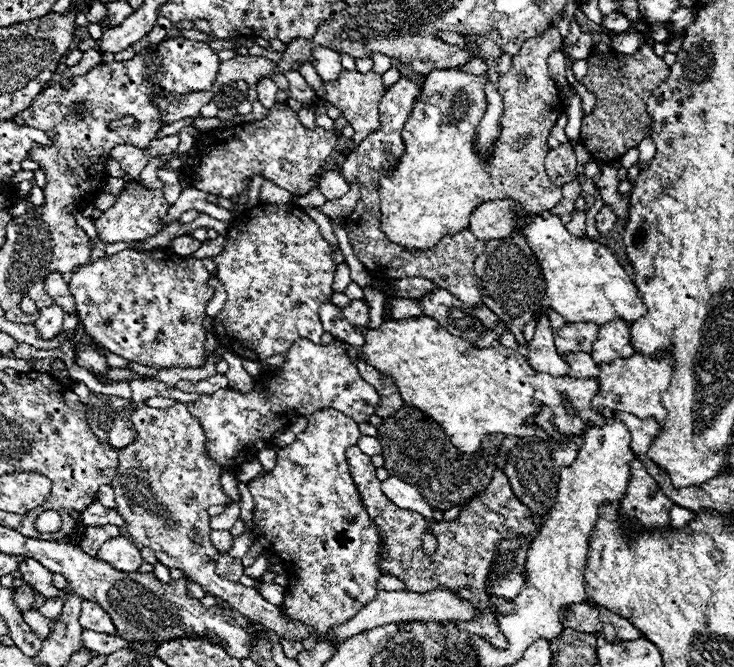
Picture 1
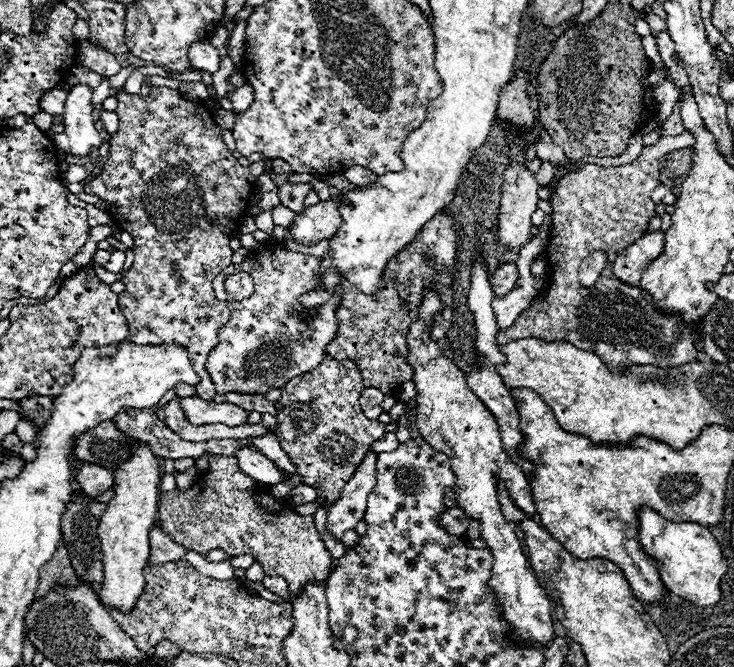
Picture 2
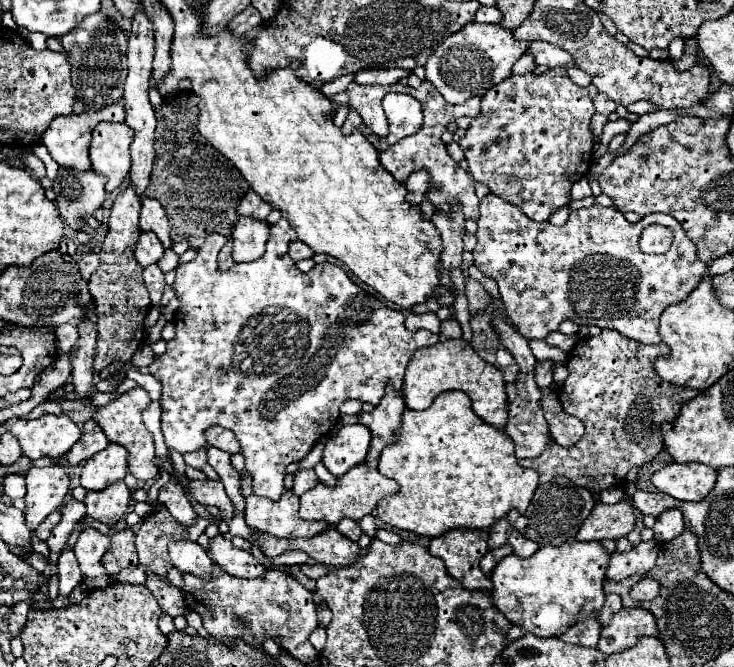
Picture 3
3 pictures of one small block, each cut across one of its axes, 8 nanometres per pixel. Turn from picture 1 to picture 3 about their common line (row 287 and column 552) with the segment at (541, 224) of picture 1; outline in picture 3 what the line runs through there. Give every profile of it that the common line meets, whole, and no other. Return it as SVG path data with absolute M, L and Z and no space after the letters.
M566 542L560 546L544 546L530 558L518 558L514 554L506 556L490 574L494 584L492 600L498 610L502 610L512 624L522 626L526 632L536 636L560 636L576 622L586 618L600 620L600 610L604 606L604 580L606 568L610 564L610 552L602 542Z

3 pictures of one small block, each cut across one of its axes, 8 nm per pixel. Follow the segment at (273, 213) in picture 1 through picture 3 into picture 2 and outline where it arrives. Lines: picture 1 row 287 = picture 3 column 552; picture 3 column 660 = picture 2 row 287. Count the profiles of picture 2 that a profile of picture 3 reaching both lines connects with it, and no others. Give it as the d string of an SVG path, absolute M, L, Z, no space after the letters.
M269 244L264 250L254 250L246 256L246 262L224 268L214 278L214 292L218 300L226 300L224 280L236 272L248 272L254 280L254 294L240 302L228 302L230 320L220 330L218 346L208 354L206 372L214 382L216 394L244 392L244 394L266 394L274 388L282 388L292 378L314 370L322 358L326 344L336 332L336 308L342 298L342 286L336 296L315 310L309 319L299 317L306 311L296 296L310 292L316 286L314 272L318 270L318 258L310 254L288 252L281 244Z

